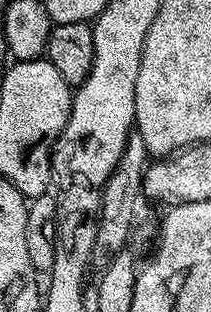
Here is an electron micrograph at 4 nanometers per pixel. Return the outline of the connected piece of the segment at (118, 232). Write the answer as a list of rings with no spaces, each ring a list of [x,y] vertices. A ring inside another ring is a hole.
[[[135,133],[128,136],[126,149],[122,149],[122,157],[118,157],[118,165],[114,165],[114,173],[104,186],[102,193],[102,209],[98,221],[98,237],[94,237],[91,266],[103,269],[120,251],[129,246],[128,238],[132,235],[132,222],[136,219],[136,206],[142,202],[144,173],[150,164],[150,156],[146,149],[146,141]]]

